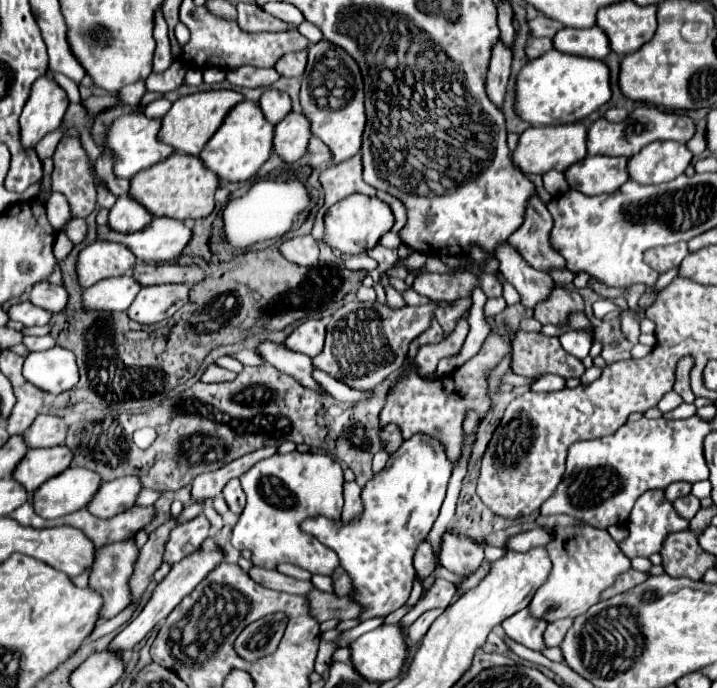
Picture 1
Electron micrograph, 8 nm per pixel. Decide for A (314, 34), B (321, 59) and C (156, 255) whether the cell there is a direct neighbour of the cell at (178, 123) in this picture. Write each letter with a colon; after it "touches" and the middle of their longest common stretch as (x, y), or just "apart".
A: apart
B: apart
C: apart

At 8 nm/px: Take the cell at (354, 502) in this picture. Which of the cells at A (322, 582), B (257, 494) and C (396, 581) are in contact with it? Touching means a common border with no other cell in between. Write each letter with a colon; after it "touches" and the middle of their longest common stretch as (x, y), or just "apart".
A: apart
B: touches (343, 499)
C: touches (359, 514)

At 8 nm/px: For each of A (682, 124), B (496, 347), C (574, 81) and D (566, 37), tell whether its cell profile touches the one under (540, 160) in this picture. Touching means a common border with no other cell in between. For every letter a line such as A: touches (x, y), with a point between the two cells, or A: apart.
A: touches (586, 141)
B: apart
C: touches (558, 124)
D: apart

